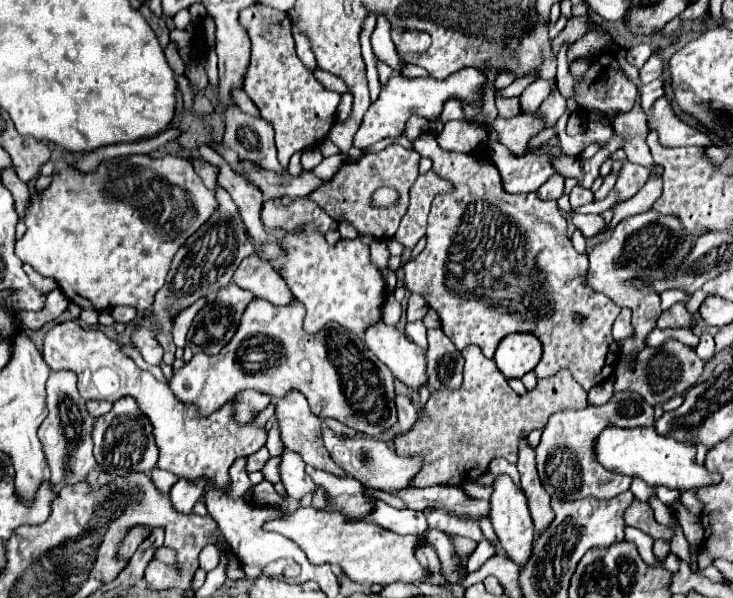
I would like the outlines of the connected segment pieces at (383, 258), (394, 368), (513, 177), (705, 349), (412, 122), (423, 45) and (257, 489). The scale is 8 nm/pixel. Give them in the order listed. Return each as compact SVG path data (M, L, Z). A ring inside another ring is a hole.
M372 240L370 242L370 254L372 254L372 262L384 270L388 268L388 260L390 260L390 252L388 252L388 246L384 240Z
M374 324L364 334L364 342L390 368L392 376L410 390L420 390L428 384L426 352L408 340L394 326Z
M490 142L488 152L496 162L496 168L502 176L502 188L510 194L536 192L548 176L554 174L552 164L548 162L548 154L558 154L560 148L554 150L534 150L526 156L514 156L500 142Z
M702 334L700 336L700 344L696 348L696 354L704 360L710 362L714 358L714 338L710 334Z
M414 115L406 122L406 127L402 136L409 140L415 140L421 133L427 130L428 121L423 117Z
M392 30L392 40L400 54L406 52L426 52L430 46L430 36L426 32L396 32Z
M268 480L260 482L258 486L254 486L252 494L254 494L254 500L258 504L264 504L264 506L286 506L286 504L282 504L280 494L276 494L272 482L268 482Z

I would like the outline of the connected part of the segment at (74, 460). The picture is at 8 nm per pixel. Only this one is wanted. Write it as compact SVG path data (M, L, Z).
M52 372L46 384L48 392L48 418L38 430L40 442L44 444L48 468L52 472L50 484L72 486L86 482L90 470L96 468L96 460L92 454L92 428L94 418L86 412L86 402L78 394L76 376L72 372Z

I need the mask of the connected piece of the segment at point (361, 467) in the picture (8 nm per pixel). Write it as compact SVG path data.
M322 424L322 436L332 460L336 460L340 468L344 468L352 478L356 478L368 488L378 488L388 494L408 490L412 488L414 476L422 468L422 456L398 456L394 448L376 438L344 438L334 434L326 424Z

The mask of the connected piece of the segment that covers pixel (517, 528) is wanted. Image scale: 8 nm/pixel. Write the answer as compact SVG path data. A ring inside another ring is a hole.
M500 474L492 488L494 488L494 492L492 492L492 498L490 498L490 504L492 504L490 520L492 520L494 532L498 534L506 556L512 562L516 562L518 566L526 566L526 562L532 556L532 544L536 540L536 534L534 534L534 528L532 528L532 518L530 518L530 512L528 512L528 504L524 500L524 492L506 474Z

